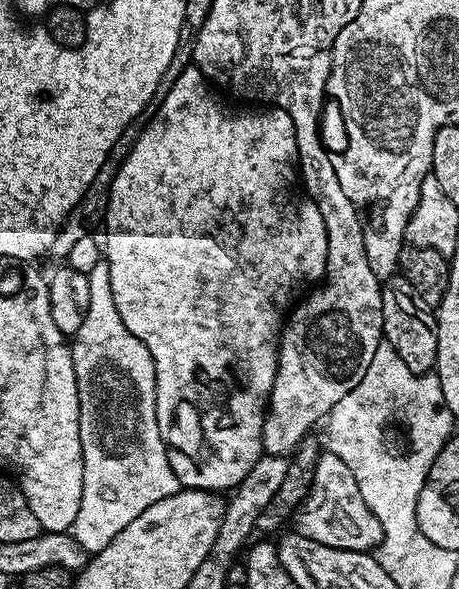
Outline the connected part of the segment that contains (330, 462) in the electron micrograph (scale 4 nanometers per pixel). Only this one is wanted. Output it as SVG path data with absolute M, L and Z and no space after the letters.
M328 450L319 456L317 469L313 471L313 485L305 501L296 509L294 523L298 534L333 549L370 552L383 540L381 525L369 505L365 505L365 497L361 497L361 489L353 473L349 473L349 465Z

